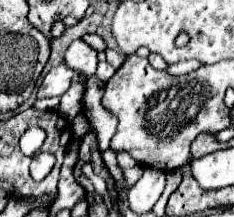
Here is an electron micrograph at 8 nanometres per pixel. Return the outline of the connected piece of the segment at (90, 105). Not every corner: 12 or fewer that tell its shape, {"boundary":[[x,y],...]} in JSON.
{"boundary":[[87,80],[83,114],[101,154],[115,134],[115,116],[103,104],[103,82]]}

